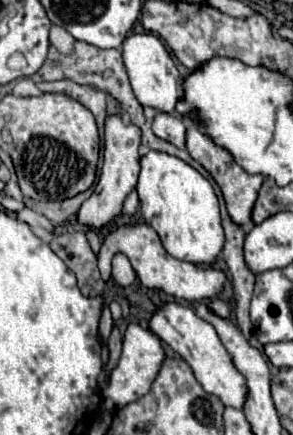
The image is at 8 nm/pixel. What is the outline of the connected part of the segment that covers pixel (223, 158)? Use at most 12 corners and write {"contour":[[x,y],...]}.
{"contour":[[186,121],[186,149],[222,189],[238,225],[264,177],[246,173],[196,123]]}

